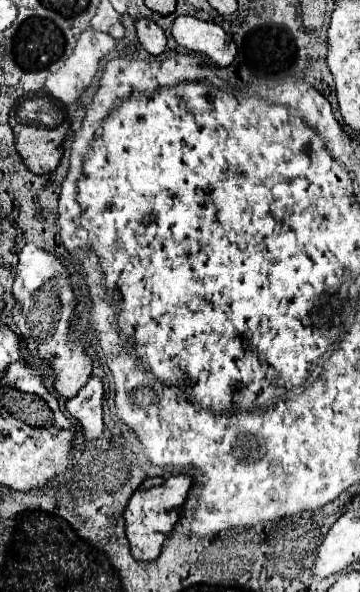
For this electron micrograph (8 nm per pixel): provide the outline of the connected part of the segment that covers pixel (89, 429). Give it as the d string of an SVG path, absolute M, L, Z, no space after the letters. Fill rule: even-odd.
M92 377L86 387L80 389L78 397L66 401L68 413L82 425L82 433L86 441L98 439L104 431L104 421L102 421L102 379Z

